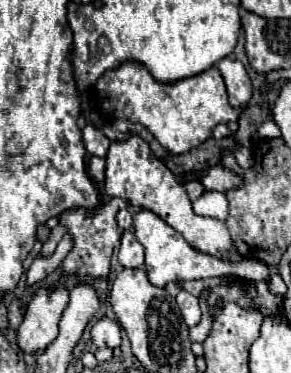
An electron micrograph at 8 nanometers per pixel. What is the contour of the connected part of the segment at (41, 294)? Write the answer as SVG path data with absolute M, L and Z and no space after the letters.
M44 286L32 294L24 322L18 328L18 344L24 352L42 352L56 338L68 298L66 286Z

